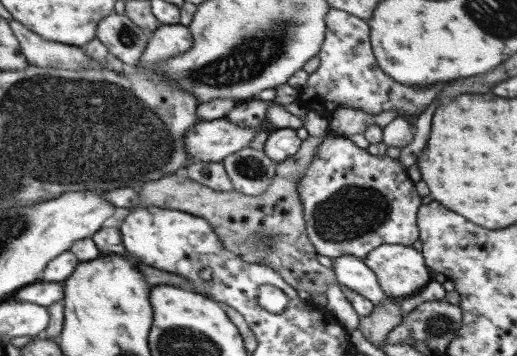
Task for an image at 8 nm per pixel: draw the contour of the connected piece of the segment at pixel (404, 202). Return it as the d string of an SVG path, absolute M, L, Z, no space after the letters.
M347 137L325 138L315 150L311 161L300 177L297 193L303 211L306 236L319 255L335 259L340 255L364 258L375 247L383 244L411 246L418 239L416 214L421 197L415 190L414 182L405 174L398 158L373 156L361 149Z

